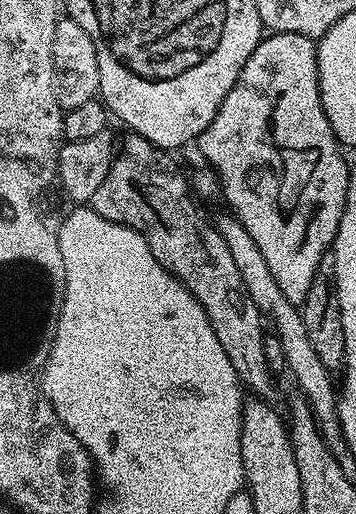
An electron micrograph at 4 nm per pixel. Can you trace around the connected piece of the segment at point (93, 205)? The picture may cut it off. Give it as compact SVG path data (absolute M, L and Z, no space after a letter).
M130 132L124 133L124 135L115 155L115 162L109 168L105 180L101 180L101 188L97 188L97 192L93 192L89 203L90 209L105 216L105 220L125 224L136 230L141 236L145 236L145 244L149 244L149 252L153 252L157 264L161 264L161 268L165 268L177 280L181 280L181 284L185 284L185 288L189 288L189 292L199 301L201 308L205 308L205 316L209 316L209 324L213 324L213 332L217 336L221 348L225 348L225 356L229 356L229 364L233 364L240 383L254 397L271 400L275 394L276 375L273 373L271 365L266 362L265 328L263 328L265 319L259 313L256 304L250 299L245 282L237 270L236 261L233 260L224 237L221 236L216 223L212 219L207 219L199 211L198 204L200 205L200 203L193 197L188 175L186 178L179 171L178 164L171 159L174 157L160 146L155 146L149 140L145 140L145 136Z

